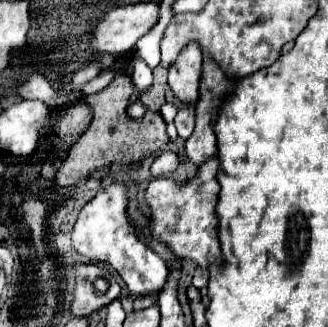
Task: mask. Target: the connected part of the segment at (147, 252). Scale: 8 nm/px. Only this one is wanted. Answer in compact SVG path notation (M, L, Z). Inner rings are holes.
M122 183L110 185L108 189L102 189L78 215L78 221L72 229L72 243L74 249L92 259L92 261L106 261L110 267L118 271L118 275L124 279L132 295L152 295L158 293L164 283L168 281L168 267L166 263L142 241L136 231L130 225L130 219L126 215L126 187Z

